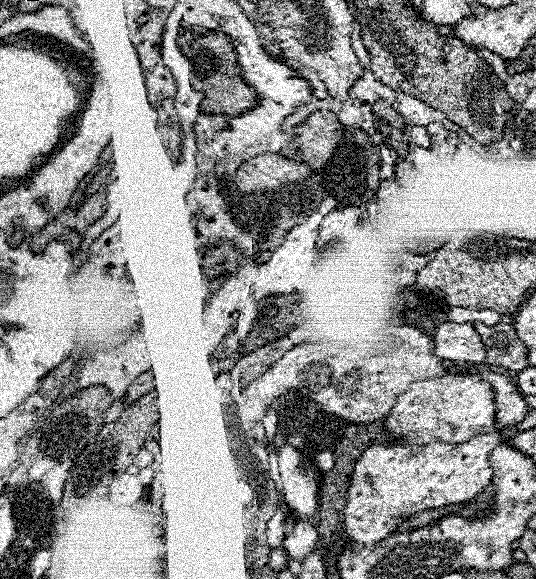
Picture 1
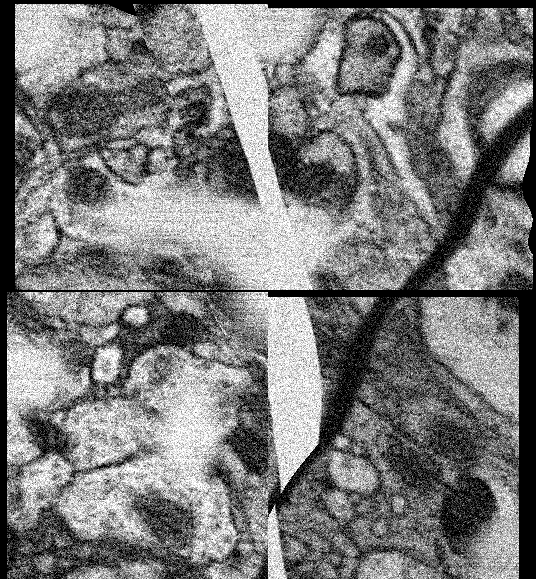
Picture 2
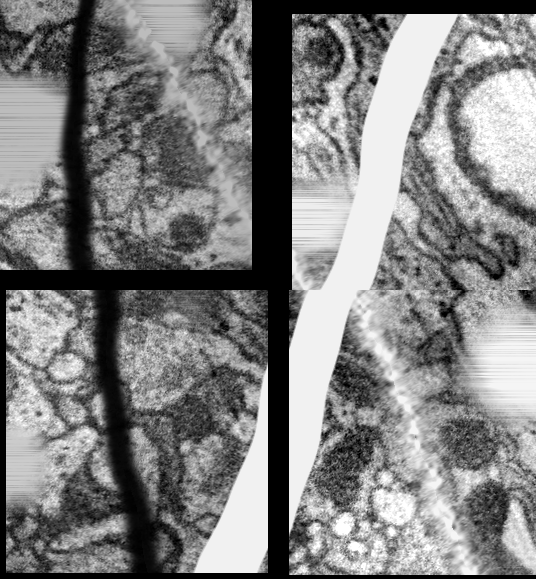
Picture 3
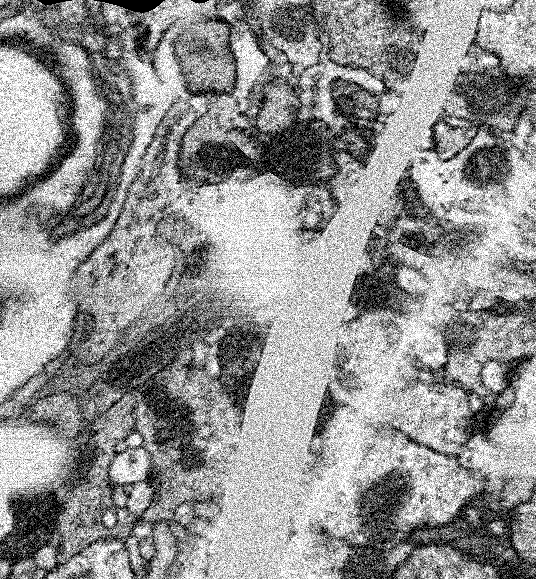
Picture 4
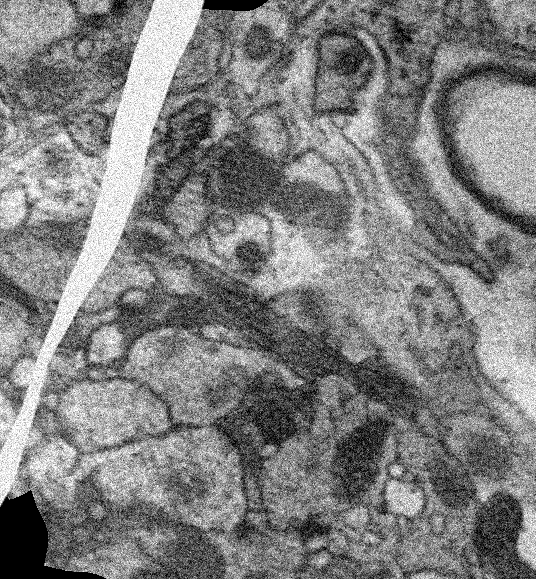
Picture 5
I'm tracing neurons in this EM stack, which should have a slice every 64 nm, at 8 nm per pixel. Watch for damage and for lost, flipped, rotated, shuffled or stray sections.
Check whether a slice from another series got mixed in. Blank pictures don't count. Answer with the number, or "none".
none

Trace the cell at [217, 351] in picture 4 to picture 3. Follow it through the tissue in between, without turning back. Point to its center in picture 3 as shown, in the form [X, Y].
[246, 425]

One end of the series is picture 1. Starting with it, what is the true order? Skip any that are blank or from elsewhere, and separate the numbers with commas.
1, 3, 5, 2, 4

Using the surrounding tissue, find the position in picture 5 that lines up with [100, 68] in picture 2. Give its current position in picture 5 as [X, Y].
[67, 45]

